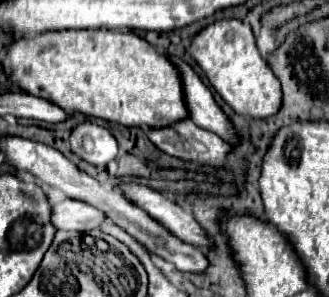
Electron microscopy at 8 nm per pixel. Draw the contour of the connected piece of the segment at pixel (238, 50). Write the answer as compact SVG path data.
M224 18L202 28L190 36L190 54L204 70L212 88L234 108L234 112L262 118L278 110L278 104L282 102L280 82L272 74L268 62L260 56L254 32L246 20Z

